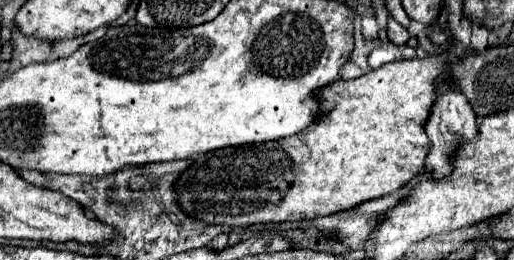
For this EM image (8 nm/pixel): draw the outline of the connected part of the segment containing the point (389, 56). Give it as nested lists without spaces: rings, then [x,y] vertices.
[[[386,29],[378,32],[378,38],[381,44],[369,54],[369,66],[371,68],[379,68],[387,62],[395,62],[395,60],[411,60],[415,58],[415,50],[409,46],[395,46],[387,39]]]

